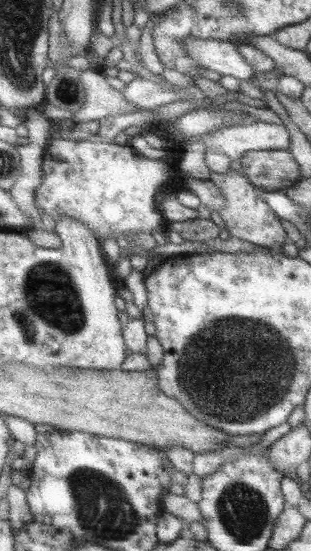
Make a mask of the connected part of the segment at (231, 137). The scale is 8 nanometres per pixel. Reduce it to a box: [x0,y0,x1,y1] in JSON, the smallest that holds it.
[194,121,290,161]

